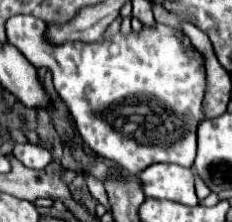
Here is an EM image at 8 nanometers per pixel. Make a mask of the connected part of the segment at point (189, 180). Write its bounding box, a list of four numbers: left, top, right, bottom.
[139,163,197,205]

